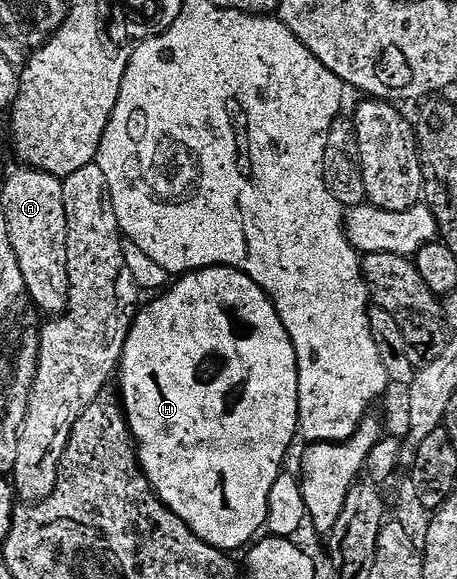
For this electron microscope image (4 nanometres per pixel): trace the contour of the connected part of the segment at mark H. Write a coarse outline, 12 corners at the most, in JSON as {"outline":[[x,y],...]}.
{"outline":[[228,265],[137,310],[116,381],[154,494],[241,550],[298,428]]}

